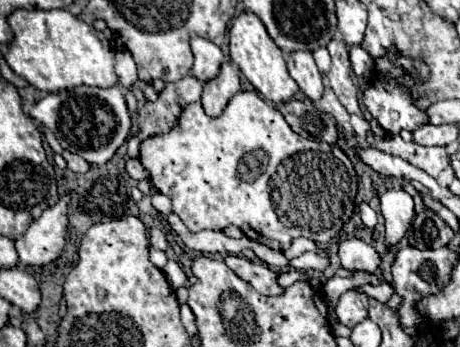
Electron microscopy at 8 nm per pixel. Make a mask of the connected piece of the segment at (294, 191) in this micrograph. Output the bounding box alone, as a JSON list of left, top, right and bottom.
[139,91,357,251]

